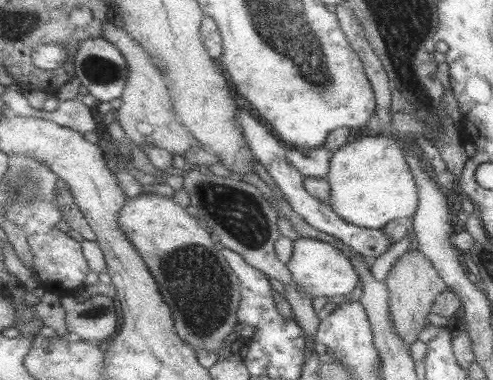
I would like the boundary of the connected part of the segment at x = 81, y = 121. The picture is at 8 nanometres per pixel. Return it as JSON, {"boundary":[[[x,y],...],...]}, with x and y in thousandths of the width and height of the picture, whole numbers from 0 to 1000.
{"boundary":[[[154,255],[128,263],[120,274],[116,292],[97,295],[85,289],[85,303],[95,316],[114,318],[120,329],[130,329],[164,350],[176,350],[176,345],[201,347],[201,318],[189,308],[185,284],[185,279],[172,276],[160,255]]]}

